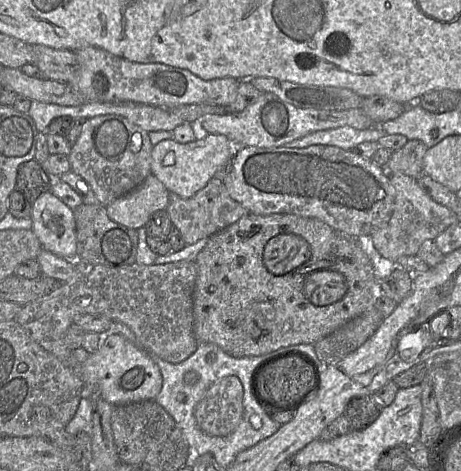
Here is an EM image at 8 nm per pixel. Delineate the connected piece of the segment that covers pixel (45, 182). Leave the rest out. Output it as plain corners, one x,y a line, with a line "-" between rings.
30,160
20,166
17,173
15,190
21,192
25,199
33,204
45,192
51,190
51,179
58,178
49,175
35,160

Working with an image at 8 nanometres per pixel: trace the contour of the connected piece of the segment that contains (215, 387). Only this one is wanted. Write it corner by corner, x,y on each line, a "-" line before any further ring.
237,377
215,382
195,408
198,427
210,436
227,436
239,425
243,416
243,387

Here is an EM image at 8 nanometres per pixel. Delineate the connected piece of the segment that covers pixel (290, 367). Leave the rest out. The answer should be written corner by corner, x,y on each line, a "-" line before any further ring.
288,357
268,365
259,375
261,398
284,411
297,406
314,385
313,369
297,357

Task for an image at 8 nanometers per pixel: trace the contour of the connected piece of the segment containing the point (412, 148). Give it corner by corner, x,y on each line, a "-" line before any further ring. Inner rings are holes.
408,140
399,150
393,152
385,170
388,173
402,173
418,178
423,174
423,160
428,147
419,140

